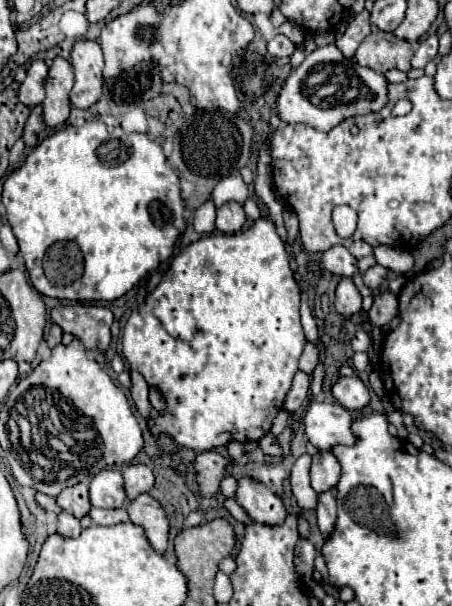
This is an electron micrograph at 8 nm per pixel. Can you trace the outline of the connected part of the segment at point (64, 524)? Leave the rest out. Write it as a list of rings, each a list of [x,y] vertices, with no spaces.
[[[62,511],[58,515],[58,527],[56,531],[64,537],[78,537],[80,535],[80,519],[70,515],[68,511]]]

